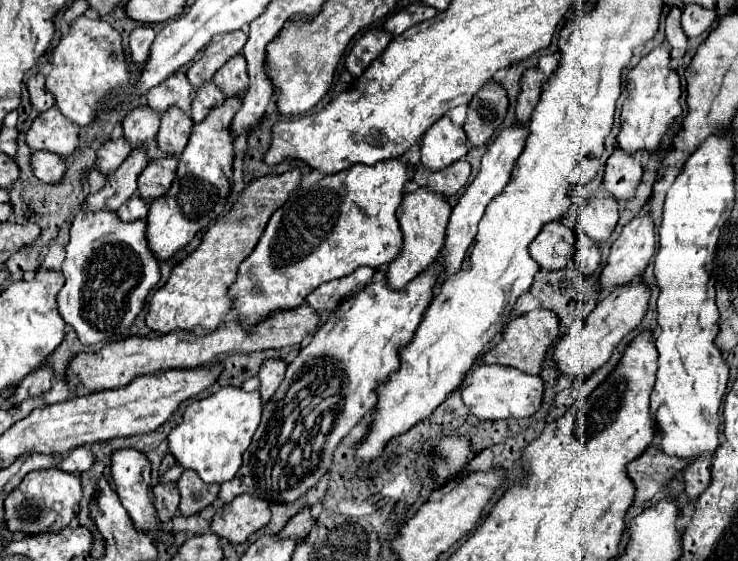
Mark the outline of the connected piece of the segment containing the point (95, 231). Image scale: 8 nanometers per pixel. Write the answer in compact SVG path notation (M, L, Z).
M134 195L118 209L118 215L104 209L98 213L78 213L72 221L70 243L66 245L62 263L66 283L58 293L58 307L62 319L76 329L84 345L122 337L142 311L150 289L160 279L158 259L152 257L146 243L142 215L148 215L148 203Z

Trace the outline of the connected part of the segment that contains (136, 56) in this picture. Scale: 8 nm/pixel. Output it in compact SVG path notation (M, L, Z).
M138 27L130 35L130 55L136 63L144 63L148 59L148 45L152 45L152 39L156 37L156 31L152 27Z

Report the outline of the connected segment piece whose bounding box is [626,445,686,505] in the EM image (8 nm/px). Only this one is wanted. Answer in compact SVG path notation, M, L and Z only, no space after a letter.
M650 445L638 459L634 459L632 463L628 463L628 467L626 467L628 477L632 479L632 483L636 487L634 505L644 505L646 501L650 501L658 493L662 493L662 489L666 487L666 483L684 465L686 465L684 459L668 457L658 447Z

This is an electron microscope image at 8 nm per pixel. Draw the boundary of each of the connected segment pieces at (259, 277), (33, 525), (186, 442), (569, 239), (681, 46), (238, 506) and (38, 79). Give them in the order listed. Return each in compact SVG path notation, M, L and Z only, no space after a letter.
M400 157L380 161L372 167L368 165L352 165L350 169L326 175L318 185L300 189L290 195L290 199L274 211L270 217L256 249L238 269L238 279L230 287L230 295L234 301L236 317L244 321L244 327L250 327L264 317L268 317L276 309L296 309L308 293L312 293L318 285L346 277L354 273L358 267L366 265L378 269L380 265L388 265L396 259L396 253L402 251L402 231L398 227L396 209L404 197L404 185L410 181L410 165Z
M78 447L76 451L70 451L66 459L58 465L60 469L48 469L48 471L30 471L22 483L6 497L4 501L4 521L6 527L12 533L42 533L42 531L60 531L62 527L76 521L78 515L78 503L82 499L82 483L80 475L92 467L96 459L92 457L92 451L86 447Z
M224 387L206 399L194 401L186 407L182 423L168 435L170 453L184 469L194 469L204 483L226 483L234 479L242 465L242 453L260 425L262 409L260 391L248 393L238 387Z
M560 221L546 223L538 237L530 245L530 255L534 261L548 271L564 269L574 259L576 233L574 229L562 225Z
M672 9L666 17L666 41L670 43L672 49L678 51L686 51L688 49L688 37L684 35L682 27L680 27L680 9Z
M240 495L212 519L212 533L230 543L244 543L252 533L270 523L270 507L252 495Z
M42 73L30 77L28 83L26 83L28 93L30 93L30 101L32 101L32 105L34 105L38 111L48 111L48 109L54 105L52 93L46 89L44 83L46 83L46 75L42 75Z

